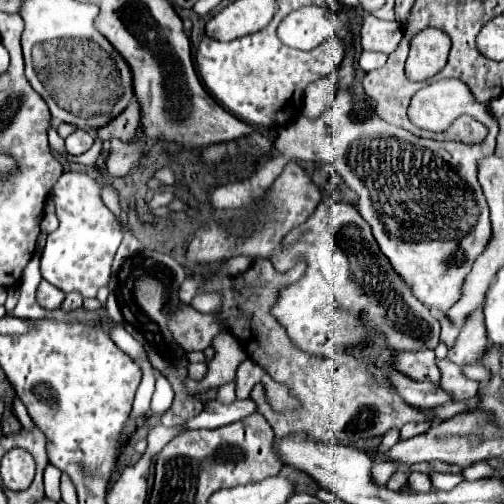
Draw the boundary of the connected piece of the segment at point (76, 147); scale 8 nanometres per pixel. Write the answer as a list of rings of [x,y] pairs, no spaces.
[[[77,130],[77,132],[73,132],[65,140],[67,152],[73,154],[73,156],[79,156],[79,154],[87,152],[91,148],[91,144],[93,144],[93,134],[91,132],[85,132],[85,130]]]

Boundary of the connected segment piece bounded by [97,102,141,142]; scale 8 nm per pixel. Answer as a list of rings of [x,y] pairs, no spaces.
[[[137,102],[129,104],[129,108],[125,108],[125,112],[121,112],[121,116],[117,116],[117,120],[105,124],[105,128],[99,128],[97,136],[101,140],[111,140],[115,136],[123,142],[131,142],[139,132],[139,120],[141,120],[139,104]]]

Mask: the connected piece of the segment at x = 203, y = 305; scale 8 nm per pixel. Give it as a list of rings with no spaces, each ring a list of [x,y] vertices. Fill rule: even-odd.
[[[205,294],[205,296],[195,296],[193,300],[191,300],[191,306],[195,308],[195,310],[201,310],[201,312],[213,312],[215,308],[217,308],[217,304],[219,304],[219,298],[213,294]]]

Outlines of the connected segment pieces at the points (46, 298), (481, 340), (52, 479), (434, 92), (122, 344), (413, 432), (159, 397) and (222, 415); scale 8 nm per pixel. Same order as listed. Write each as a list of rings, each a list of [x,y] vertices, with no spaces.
[[[41,280],[37,288],[37,304],[41,304],[47,310],[55,310],[61,306],[63,298],[65,298],[65,292],[61,292],[59,288],[53,288],[53,284],[49,284],[47,280]]]
[[[479,308],[461,328],[457,344],[449,350],[447,358],[457,366],[471,364],[471,362],[477,362],[477,358],[485,352],[485,346],[489,346],[489,340],[485,336],[483,308]]]
[[[47,464],[45,468],[45,496],[59,502],[59,478],[61,478],[61,470],[55,468],[53,464]]]
[[[345,56],[345,62],[341,64],[341,92],[335,102],[315,120],[301,114],[291,124],[285,124],[275,142],[277,156],[263,162],[249,178],[219,186],[211,194],[211,204],[213,208],[241,208],[249,204],[253,198],[265,194],[289,160],[329,162],[339,178],[357,194],[359,214],[373,228],[381,252],[411,288],[413,296],[429,310],[445,312],[457,302],[473,260],[485,250],[491,238],[489,208],[477,182],[477,162],[495,152],[499,122],[485,104],[473,98],[469,86],[453,78],[431,82],[421,88],[411,98],[407,111],[409,119],[419,128],[441,132],[466,111],[489,128],[489,134],[481,144],[469,146],[461,142],[417,138],[403,128],[383,122],[379,116],[355,120],[351,118],[349,92],[353,78],[353,56]]]
[[[113,324],[113,328],[111,328],[111,338],[113,338],[115,344],[117,344],[125,354],[129,354],[133,360],[147,360],[147,362],[149,362],[149,356],[145,356],[145,348],[141,348],[141,344],[139,344],[121,324]]]
[[[407,423],[400,429],[400,440],[407,440],[415,437],[418,433],[424,433],[429,430],[429,423]]]
[[[159,378],[157,380],[157,394],[153,394],[153,400],[151,400],[151,410],[155,414],[167,412],[173,404],[173,396],[175,396],[175,392],[173,392],[171,384],[165,378]]]
[[[251,398],[247,400],[235,400],[231,404],[219,404],[215,400],[209,402],[209,406],[195,416],[193,420],[189,420],[183,428],[185,430],[193,430],[193,428],[219,428],[219,426],[227,426],[231,422],[237,422],[245,416],[251,416],[257,412],[257,404],[253,404]]]

